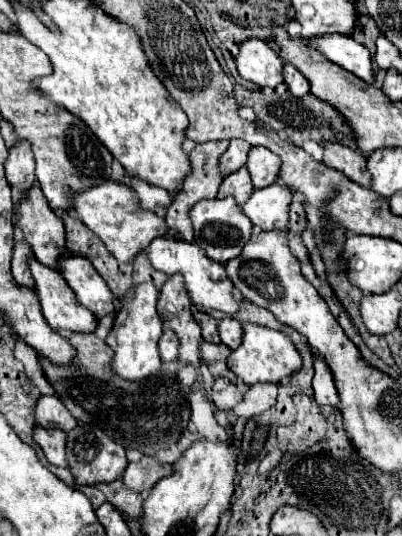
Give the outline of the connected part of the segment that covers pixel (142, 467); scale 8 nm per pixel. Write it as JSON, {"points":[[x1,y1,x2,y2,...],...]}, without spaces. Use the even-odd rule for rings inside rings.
{"points":[[142,456,140,462,130,462,122,480,124,484,134,490,134,492,144,492,150,490,160,478,172,474,172,464,162,464,156,458]]}

